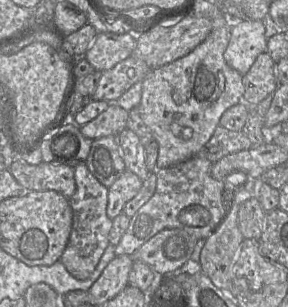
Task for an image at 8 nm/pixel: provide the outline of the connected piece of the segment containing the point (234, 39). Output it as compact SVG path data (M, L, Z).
M261 20L232 22L224 60L231 68L245 75L257 56L267 51L265 27Z

